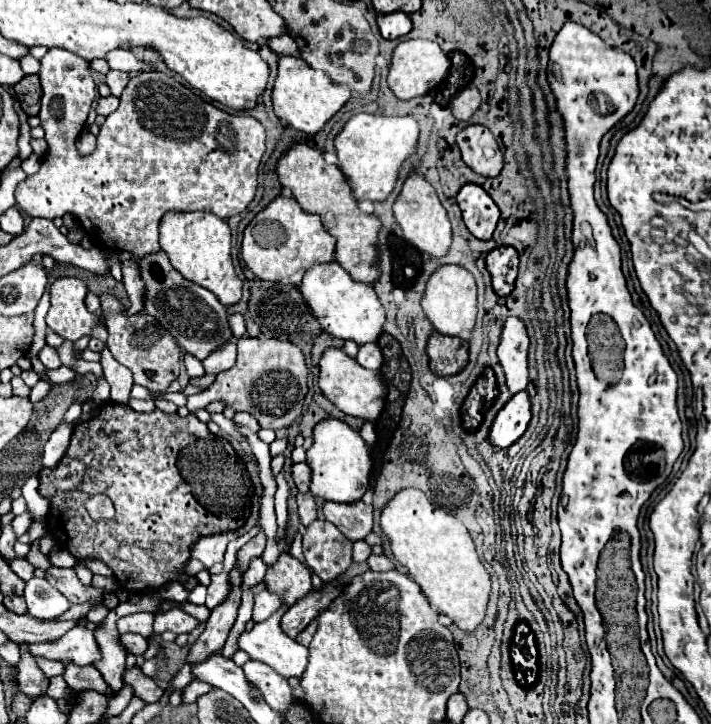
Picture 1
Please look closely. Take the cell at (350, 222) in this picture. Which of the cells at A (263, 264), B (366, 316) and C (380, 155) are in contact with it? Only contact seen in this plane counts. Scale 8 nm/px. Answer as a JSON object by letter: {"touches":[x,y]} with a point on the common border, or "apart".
{"A":{"touches":[321,223]},"B":{"touches":[350,275]},"C":{"touches":[348,183]}}

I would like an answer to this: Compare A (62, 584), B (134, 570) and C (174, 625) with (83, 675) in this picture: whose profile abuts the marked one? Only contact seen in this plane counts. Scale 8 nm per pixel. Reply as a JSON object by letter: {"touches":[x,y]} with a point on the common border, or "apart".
{"A":"apart","B":"apart","C":"apart"}

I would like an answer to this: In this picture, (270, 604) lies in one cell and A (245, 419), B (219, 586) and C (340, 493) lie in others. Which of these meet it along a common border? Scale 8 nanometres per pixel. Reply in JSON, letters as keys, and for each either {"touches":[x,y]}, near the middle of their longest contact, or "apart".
{"A":"apart","B":"apart","C":"apart"}

